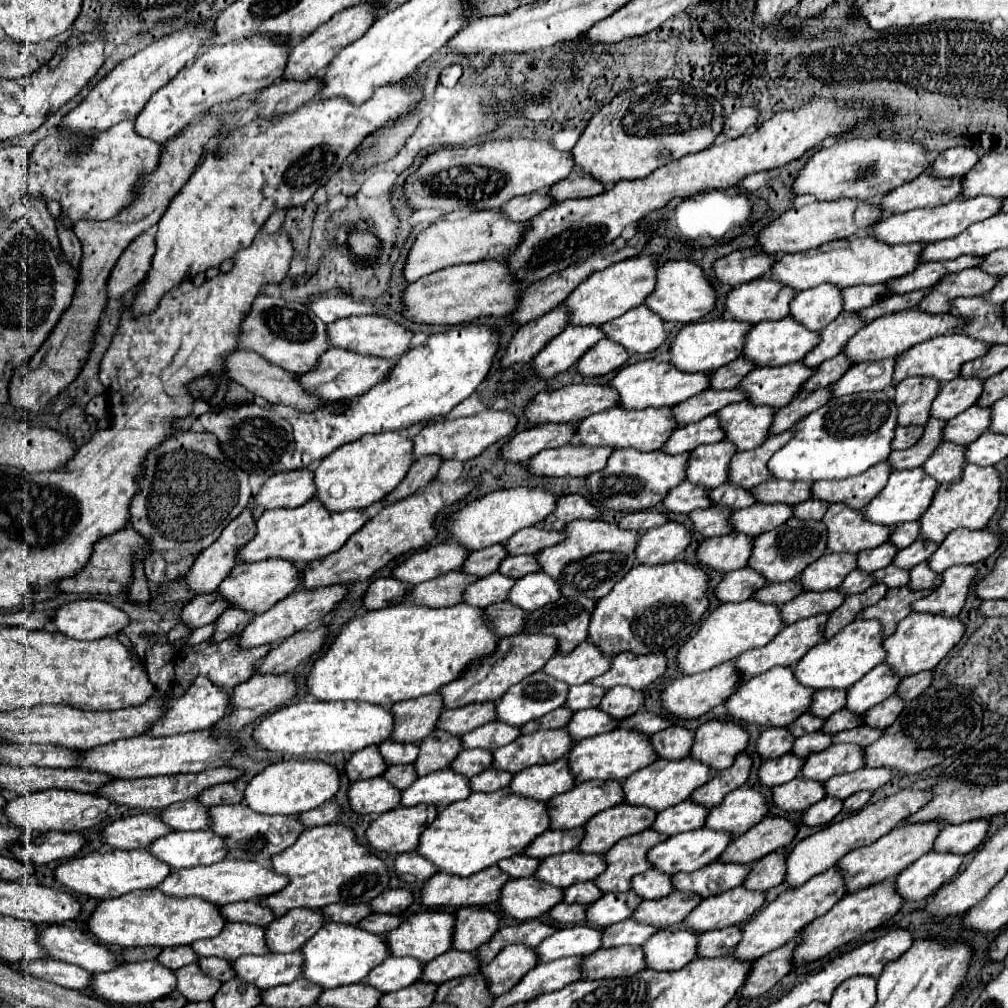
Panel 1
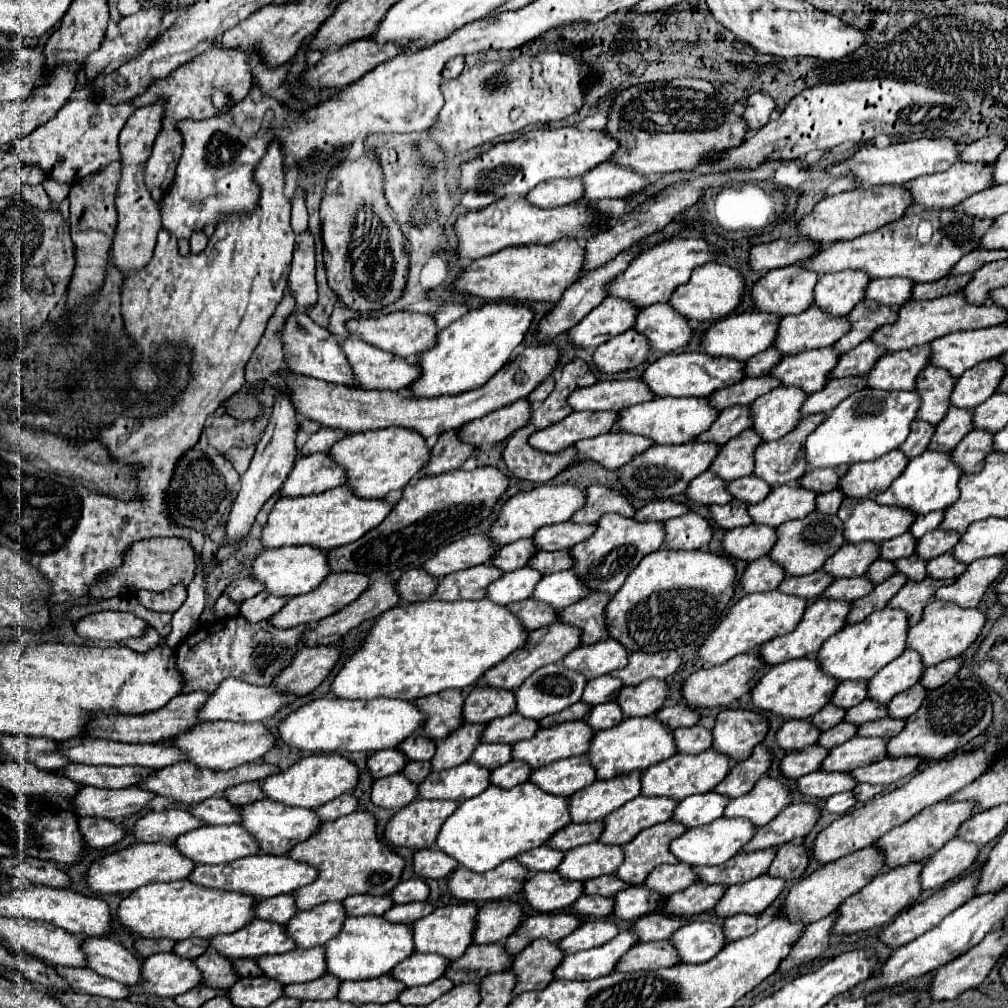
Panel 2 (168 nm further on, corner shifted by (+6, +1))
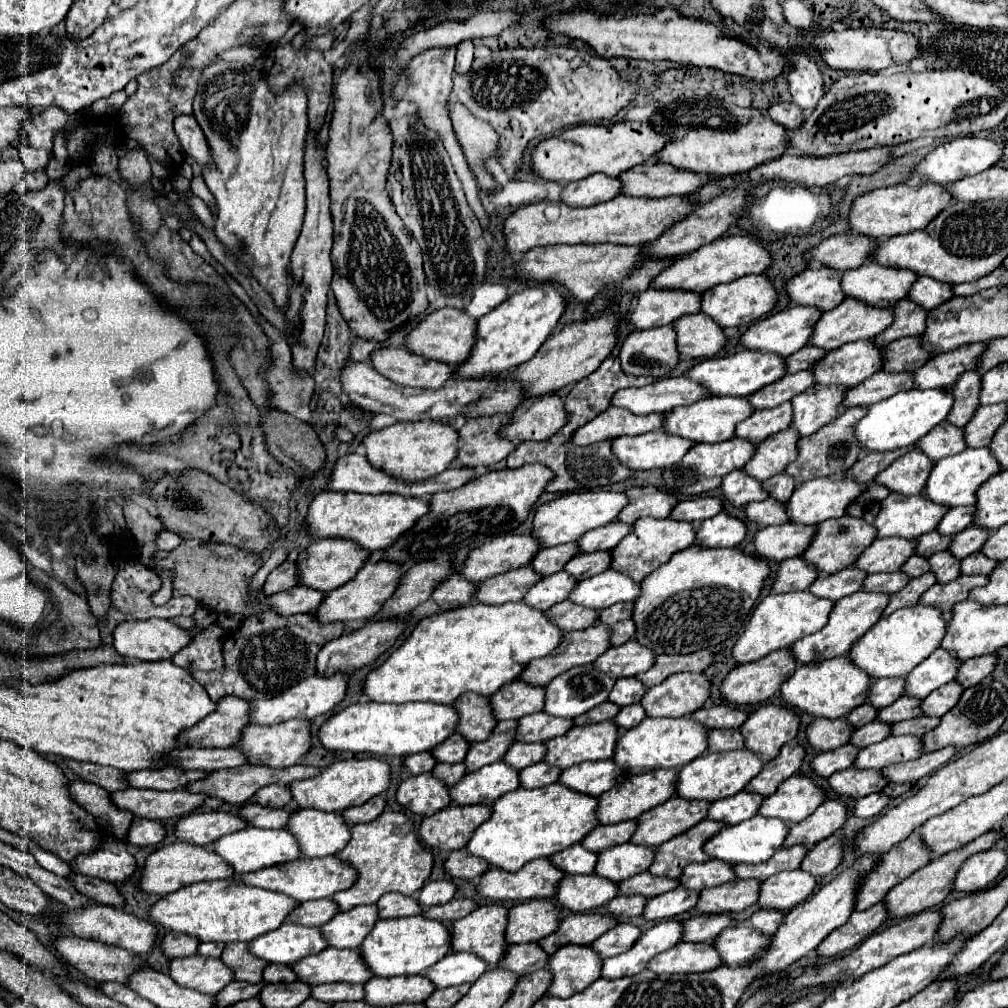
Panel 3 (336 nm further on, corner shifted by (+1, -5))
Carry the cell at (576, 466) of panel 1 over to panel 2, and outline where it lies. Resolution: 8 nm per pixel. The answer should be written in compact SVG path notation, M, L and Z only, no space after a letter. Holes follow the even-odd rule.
M606 432L606 434L594 436L594 438L576 442L574 446L578 448L578 452L584 458L602 464L608 470L618 470L624 464L628 464L634 456L638 456L644 450L648 450L650 446L654 446L654 442L650 442L650 438L642 438L636 434Z

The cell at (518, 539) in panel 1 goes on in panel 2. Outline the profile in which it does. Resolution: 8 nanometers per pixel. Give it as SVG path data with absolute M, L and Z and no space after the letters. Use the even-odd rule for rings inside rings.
M564 522L558 526L544 526L534 534L534 542L540 550L562 550L574 548L576 544L588 540L596 532L596 524L576 524Z

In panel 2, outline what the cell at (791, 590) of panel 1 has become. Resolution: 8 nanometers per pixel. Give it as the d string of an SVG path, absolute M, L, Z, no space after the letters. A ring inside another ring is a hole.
M818 570L814 574L806 576L786 576L786 580L780 584L780 592L786 594L796 594L806 600L816 600L818 596L824 594L824 590L834 582L834 576L830 576L824 570Z

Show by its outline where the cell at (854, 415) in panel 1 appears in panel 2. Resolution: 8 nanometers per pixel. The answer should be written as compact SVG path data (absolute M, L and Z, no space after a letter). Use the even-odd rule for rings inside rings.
M866 388L858 394L846 398L838 408L834 408L826 420L808 436L804 452L810 468L828 468L840 464L870 462L888 454L910 434L910 424L920 410L920 396L916 390L874 390Z

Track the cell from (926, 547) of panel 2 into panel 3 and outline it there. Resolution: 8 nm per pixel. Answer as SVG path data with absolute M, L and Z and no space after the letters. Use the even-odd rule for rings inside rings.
M965 528L963 532L959 532L959 536L953 536L951 538L951 544L947 548L949 554L953 554L957 560L963 560L965 556L973 554L973 552L979 552L983 542L987 540L989 532L983 530L983 528Z

